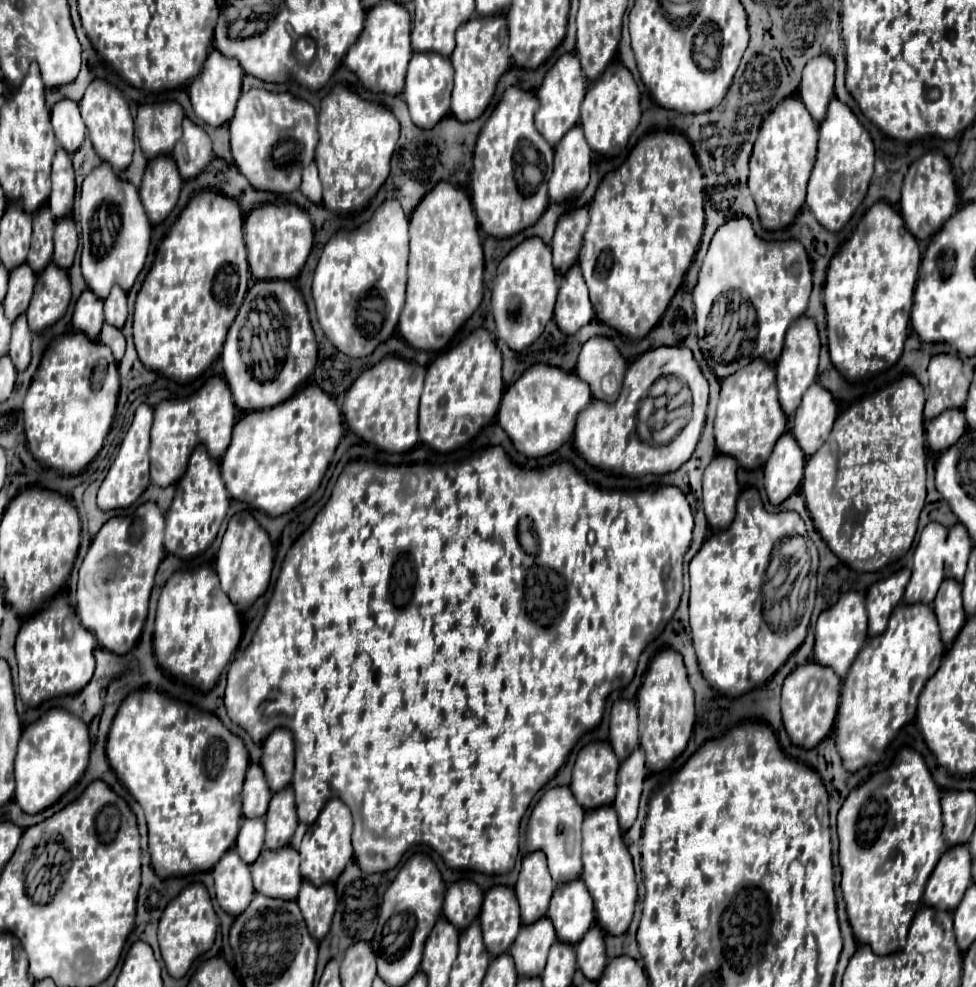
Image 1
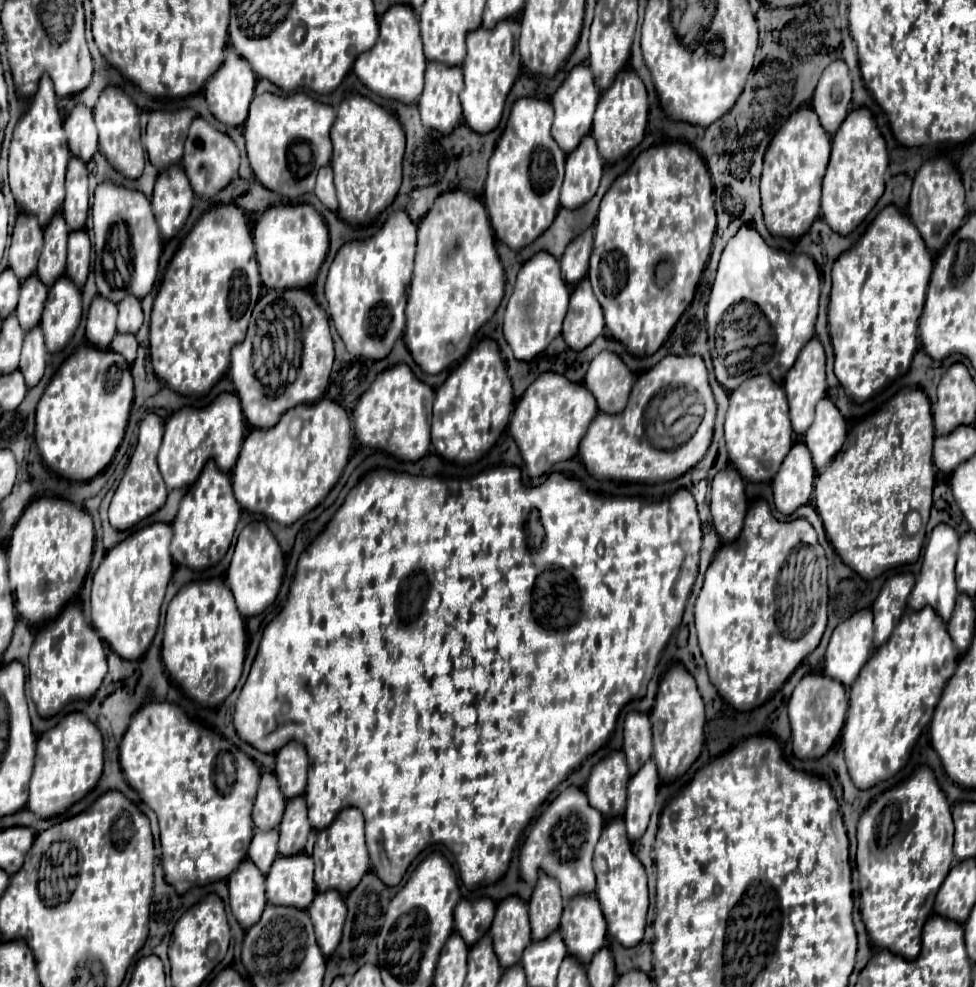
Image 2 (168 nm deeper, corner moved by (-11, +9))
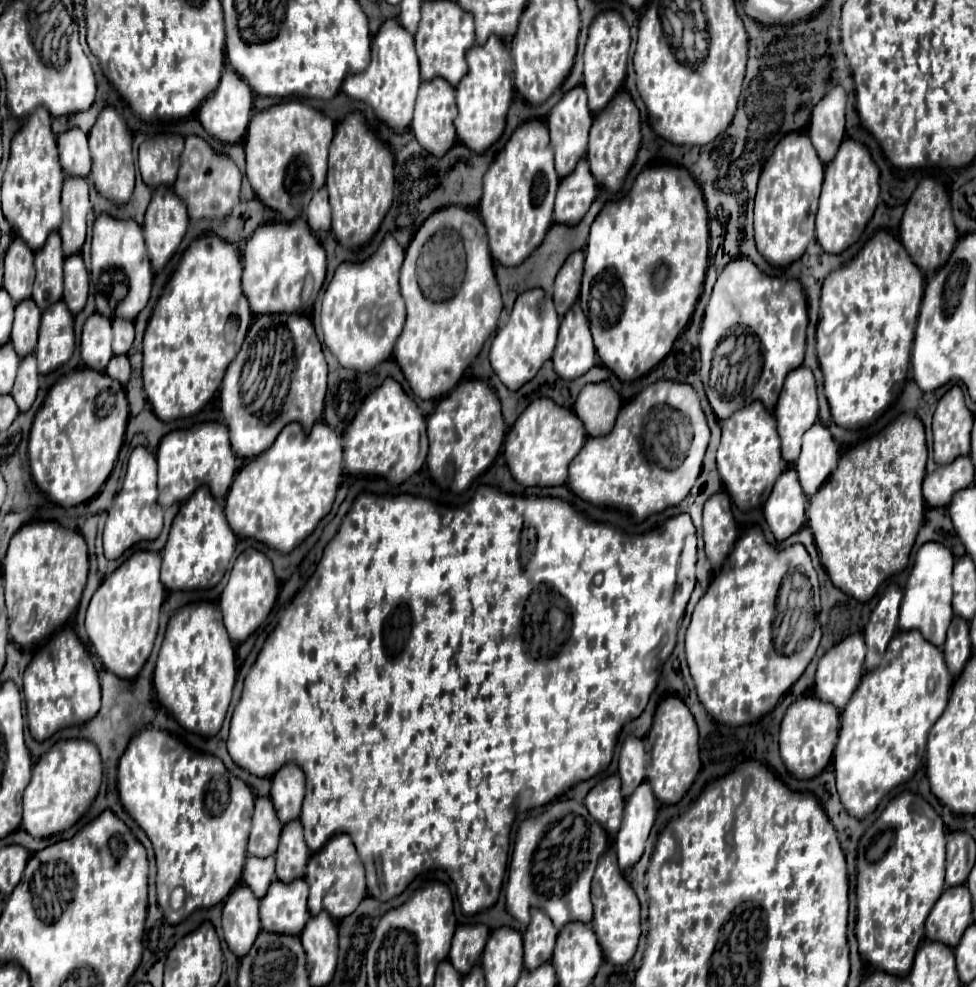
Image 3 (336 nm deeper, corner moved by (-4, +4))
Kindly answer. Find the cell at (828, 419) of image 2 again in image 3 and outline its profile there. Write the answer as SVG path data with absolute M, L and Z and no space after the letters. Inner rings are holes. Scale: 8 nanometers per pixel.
M814 423L802 439L802 453L794 463L800 485L808 497L812 497L836 471L840 459L840 447L832 439L830 431L822 423Z

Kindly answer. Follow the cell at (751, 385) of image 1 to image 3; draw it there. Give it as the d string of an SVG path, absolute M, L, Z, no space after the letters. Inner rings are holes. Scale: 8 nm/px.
M754 401L742 411L736 411L722 423L722 441L718 447L716 463L724 489L740 511L758 507L770 495L776 479L788 469L788 463L784 463L780 455L776 419L770 411L764 409L760 401Z

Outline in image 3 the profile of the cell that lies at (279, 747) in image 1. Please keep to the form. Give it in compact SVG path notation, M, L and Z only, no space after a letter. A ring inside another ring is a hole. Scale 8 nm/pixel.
M288 763L272 777L272 791L270 801L278 813L282 825L300 817L302 801L304 801L304 773L298 765Z

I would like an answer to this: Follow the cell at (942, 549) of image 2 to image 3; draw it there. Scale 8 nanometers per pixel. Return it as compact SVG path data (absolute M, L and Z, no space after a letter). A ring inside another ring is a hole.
M926 543L918 549L912 573L904 587L900 603L900 631L920 631L938 649L944 645L952 613L952 567L954 555L940 543Z

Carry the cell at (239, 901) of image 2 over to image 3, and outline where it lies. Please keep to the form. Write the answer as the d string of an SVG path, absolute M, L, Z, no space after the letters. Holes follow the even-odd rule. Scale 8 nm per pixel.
M238 885L226 899L222 911L222 931L230 951L242 959L248 955L256 935L260 933L258 899L244 885Z

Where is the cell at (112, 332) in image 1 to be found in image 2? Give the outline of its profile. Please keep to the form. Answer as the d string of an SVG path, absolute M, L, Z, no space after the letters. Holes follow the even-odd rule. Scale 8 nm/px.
M115 334L113 342L111 342L111 350L119 352L125 356L125 360L131 364L135 360L135 354L137 354L137 340L133 334Z

